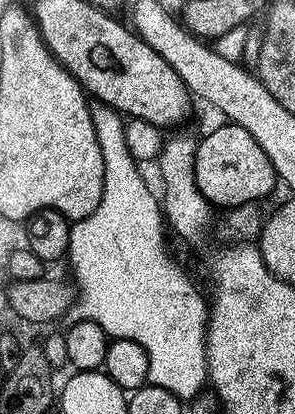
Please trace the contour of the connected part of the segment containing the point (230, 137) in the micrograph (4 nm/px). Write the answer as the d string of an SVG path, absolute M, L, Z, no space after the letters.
M228 121L223 125L198 140L195 149L197 189L201 189L208 203L216 208L230 209L246 203L258 204L277 186L274 167L265 155L265 150L245 129Z

